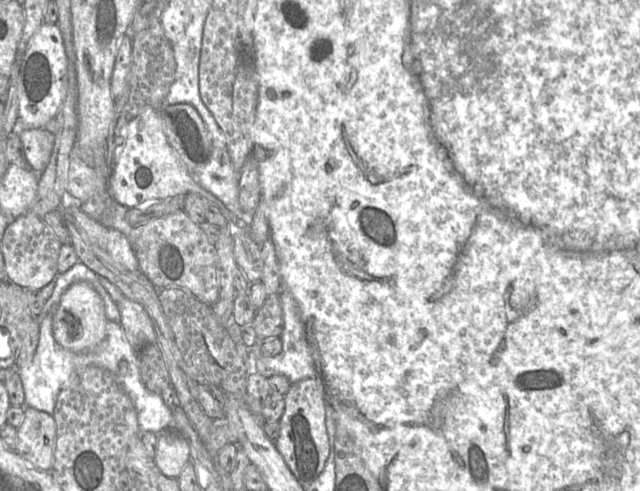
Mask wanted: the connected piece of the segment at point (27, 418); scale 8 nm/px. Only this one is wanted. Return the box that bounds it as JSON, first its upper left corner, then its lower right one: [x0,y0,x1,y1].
[16,406,56,471]

